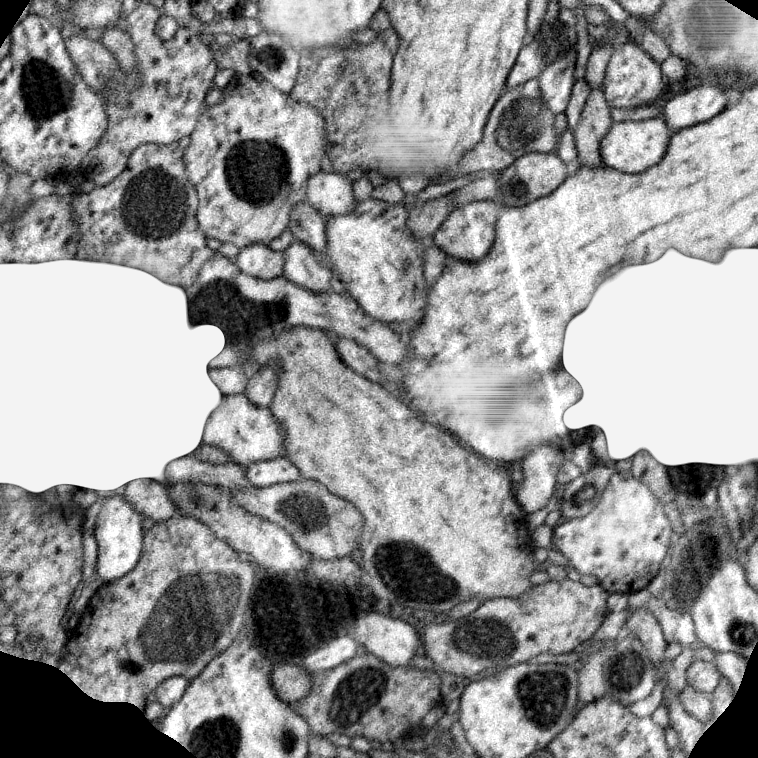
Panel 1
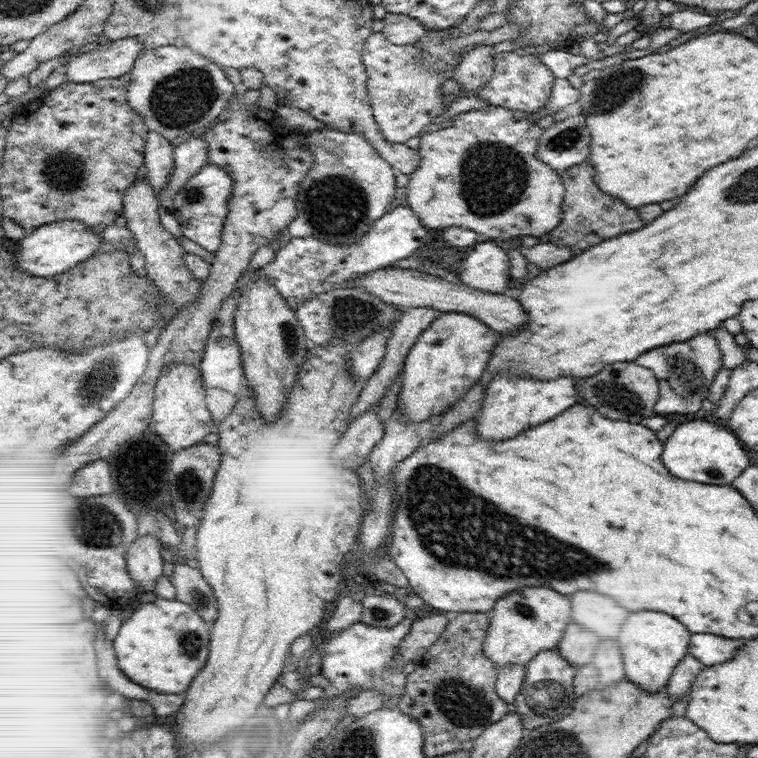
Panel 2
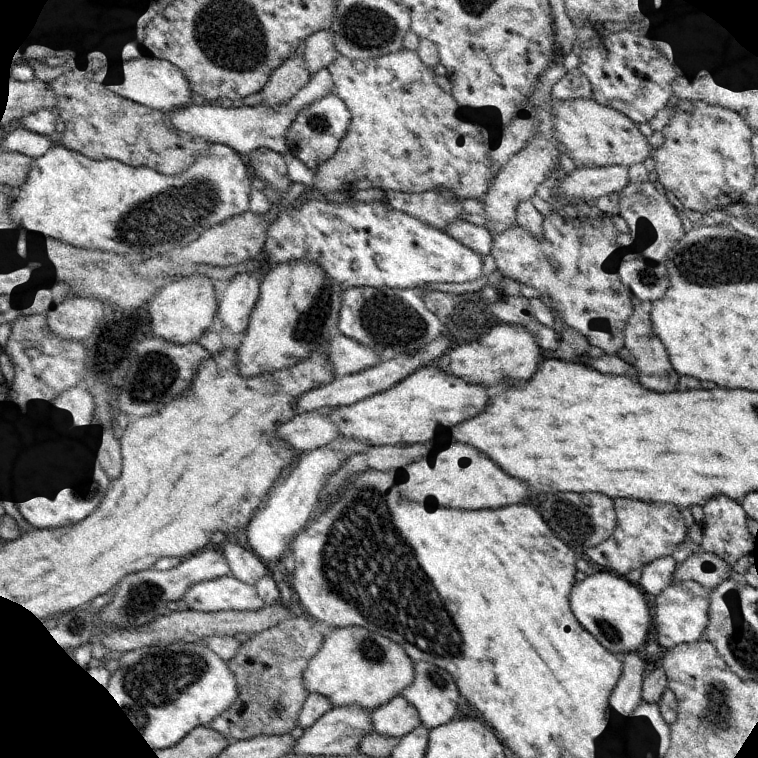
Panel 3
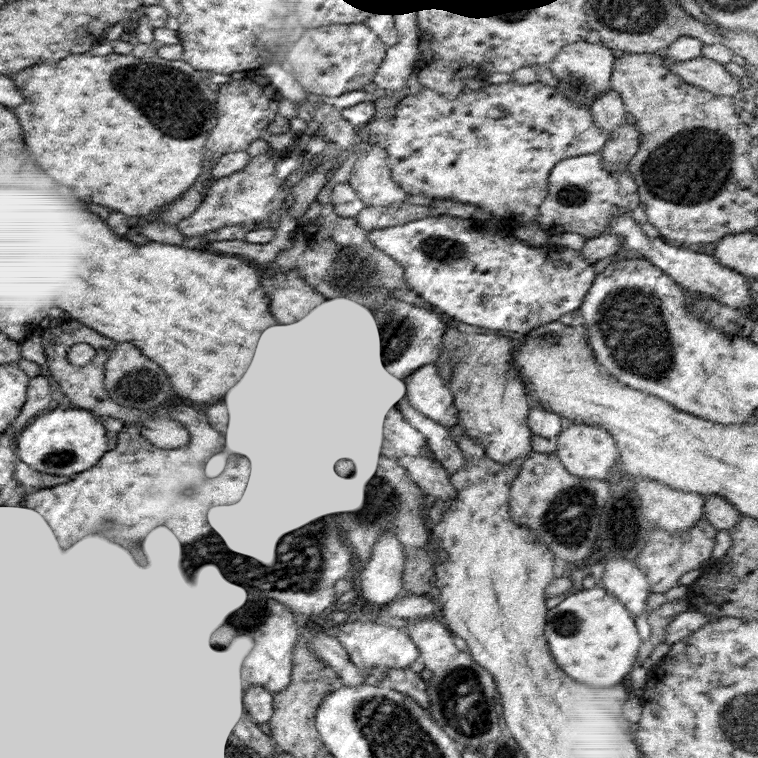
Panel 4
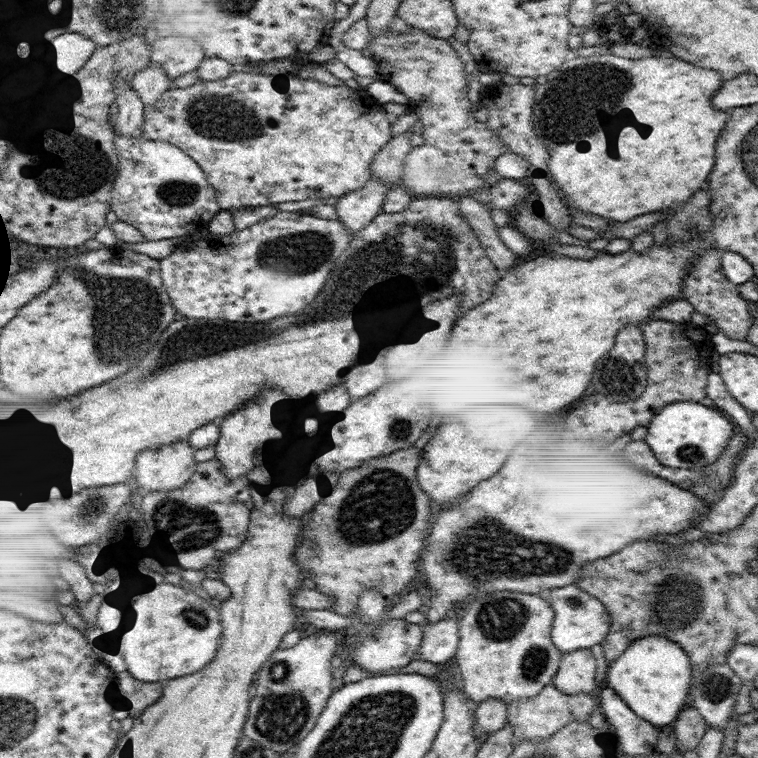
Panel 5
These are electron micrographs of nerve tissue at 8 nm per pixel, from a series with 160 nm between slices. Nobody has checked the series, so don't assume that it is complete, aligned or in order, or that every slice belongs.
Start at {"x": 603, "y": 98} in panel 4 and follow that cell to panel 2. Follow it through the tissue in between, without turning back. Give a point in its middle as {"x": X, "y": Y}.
{"x": 159, "y": 155}

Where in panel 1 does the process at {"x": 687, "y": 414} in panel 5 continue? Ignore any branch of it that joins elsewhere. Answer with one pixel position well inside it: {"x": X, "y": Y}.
{"x": 632, "y": 146}

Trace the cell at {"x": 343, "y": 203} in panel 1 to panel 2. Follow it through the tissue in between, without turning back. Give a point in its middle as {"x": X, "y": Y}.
{"x": 487, "y": 268}

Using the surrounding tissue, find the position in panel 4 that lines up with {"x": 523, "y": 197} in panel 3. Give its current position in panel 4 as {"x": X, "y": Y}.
{"x": 355, "y": 148}

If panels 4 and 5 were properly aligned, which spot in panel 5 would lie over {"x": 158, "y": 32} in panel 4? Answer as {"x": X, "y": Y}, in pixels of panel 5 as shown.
{"x": 599, "y": 32}

